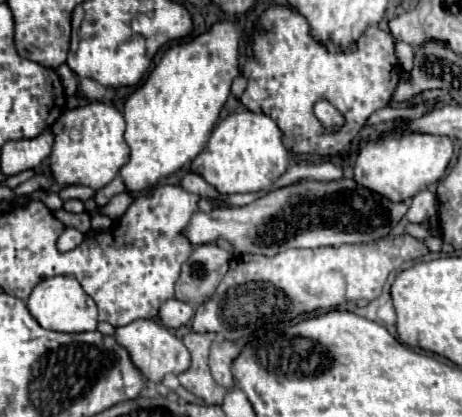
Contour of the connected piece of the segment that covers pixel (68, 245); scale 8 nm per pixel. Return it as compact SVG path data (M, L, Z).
M64 229L64 233L58 239L58 249L60 251L70 251L76 245L80 245L82 239L84 239L84 235L78 229Z

